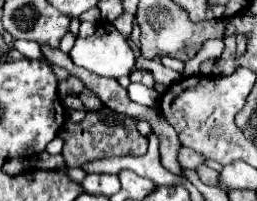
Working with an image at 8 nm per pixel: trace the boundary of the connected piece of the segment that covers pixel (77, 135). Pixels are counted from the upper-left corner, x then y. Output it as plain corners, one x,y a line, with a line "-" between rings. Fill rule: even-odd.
107,108
87,112
85,120
79,122
79,124
65,122
63,128
61,128
61,132
59,132
59,136
65,142
63,156
65,156
67,166
81,166
81,164
85,164
89,160
103,158
103,154
105,156
125,156
125,154
143,156
147,152
147,138
143,138
137,132
137,128
135,128
137,122
139,122
137,118
131,118
131,116
125,116
125,114
113,114
-
103,116
113,116
115,118
115,124
103,122

